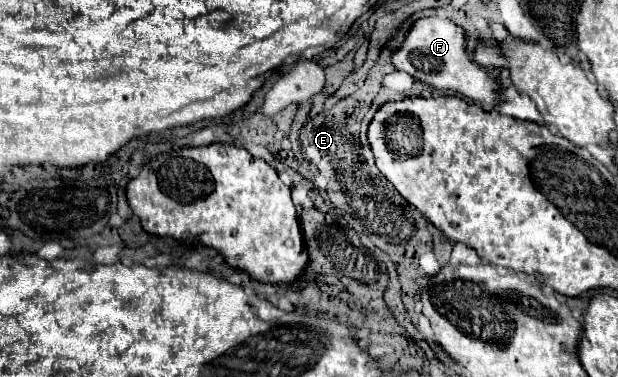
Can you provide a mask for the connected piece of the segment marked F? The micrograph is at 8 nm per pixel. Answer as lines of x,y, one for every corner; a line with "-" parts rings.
420,18
412,24
404,42
398,50
392,52
392,64
396,70
404,70
416,80
430,84
436,90
456,90
466,98
472,98
484,106
484,110
492,110
498,102
498,74
488,76
484,68
474,64
464,46
464,30
446,18

